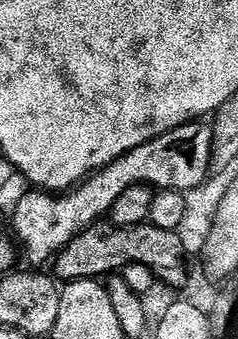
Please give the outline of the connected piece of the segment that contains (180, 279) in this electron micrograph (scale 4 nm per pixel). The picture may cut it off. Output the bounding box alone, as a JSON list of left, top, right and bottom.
[52,222,190,288]

